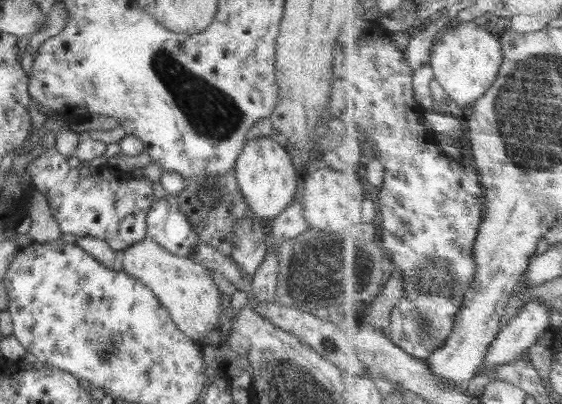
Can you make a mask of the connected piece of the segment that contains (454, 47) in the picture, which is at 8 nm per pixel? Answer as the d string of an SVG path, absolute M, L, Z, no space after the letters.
M470 21L444 30L433 46L430 58L435 79L442 84L449 97L460 106L473 106L498 81L505 64L505 49L501 36L490 31L485 25L478 26L476 22Z

